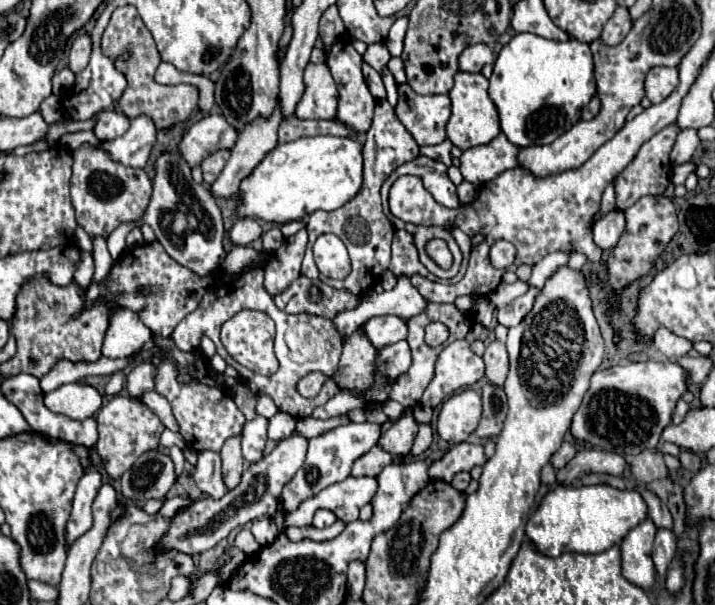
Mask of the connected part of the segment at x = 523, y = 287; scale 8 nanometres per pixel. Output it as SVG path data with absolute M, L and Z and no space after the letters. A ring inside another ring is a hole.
M517 279L515 283L499 283L499 287L491 293L491 301L495 303L495 307L505 307L507 303L511 303L513 299L517 299L519 295L523 295L525 291L529 289L529 283L527 281L521 281Z

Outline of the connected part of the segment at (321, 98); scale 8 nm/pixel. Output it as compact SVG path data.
M325 63L305 67L305 93L297 105L299 119L333 119L337 113L337 87Z

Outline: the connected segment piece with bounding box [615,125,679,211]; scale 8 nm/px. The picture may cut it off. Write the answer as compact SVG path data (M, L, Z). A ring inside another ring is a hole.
M669 125L661 129L655 137L651 137L635 155L635 159L617 175L615 179L615 193L617 193L617 209L625 211L629 209L639 197L643 195L663 195L667 185L671 183L671 161L669 151L675 143L675 137L679 133L677 125Z

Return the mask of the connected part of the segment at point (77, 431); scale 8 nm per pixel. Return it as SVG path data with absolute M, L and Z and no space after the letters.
M15 375L15 377L9 377L1 383L1 391L5 393L5 397L9 397L9 401L13 401L13 405L17 405L17 409L21 409L25 421L29 423L29 427L33 431L39 431L47 437L53 437L53 439L61 439L61 441L69 441L69 443L75 443L75 445L83 445L87 449L93 449L95 443L97 443L97 421L95 419L85 419L85 421L73 421L61 413L53 413L45 407L43 403L43 391L39 387L39 379L33 377L33 375Z

